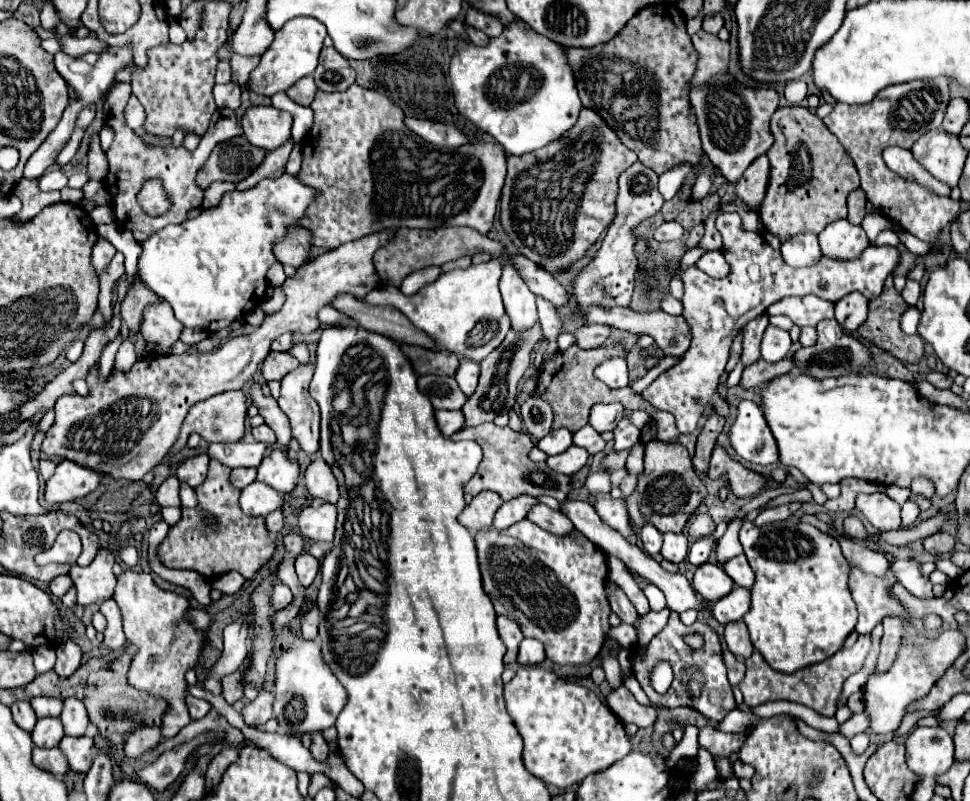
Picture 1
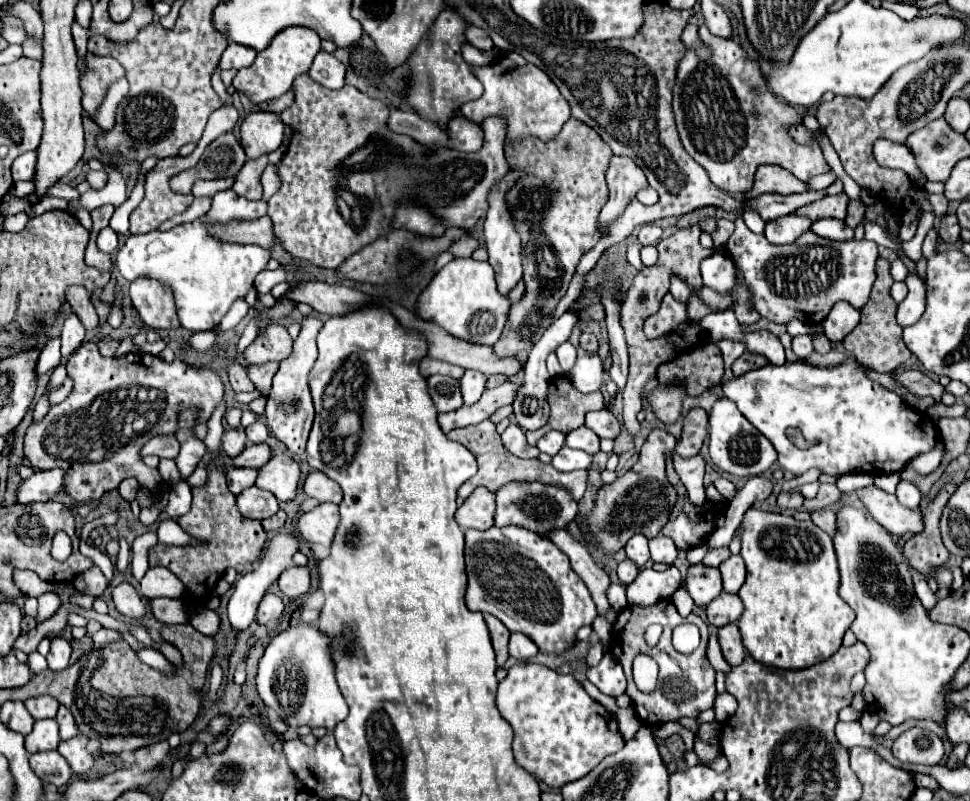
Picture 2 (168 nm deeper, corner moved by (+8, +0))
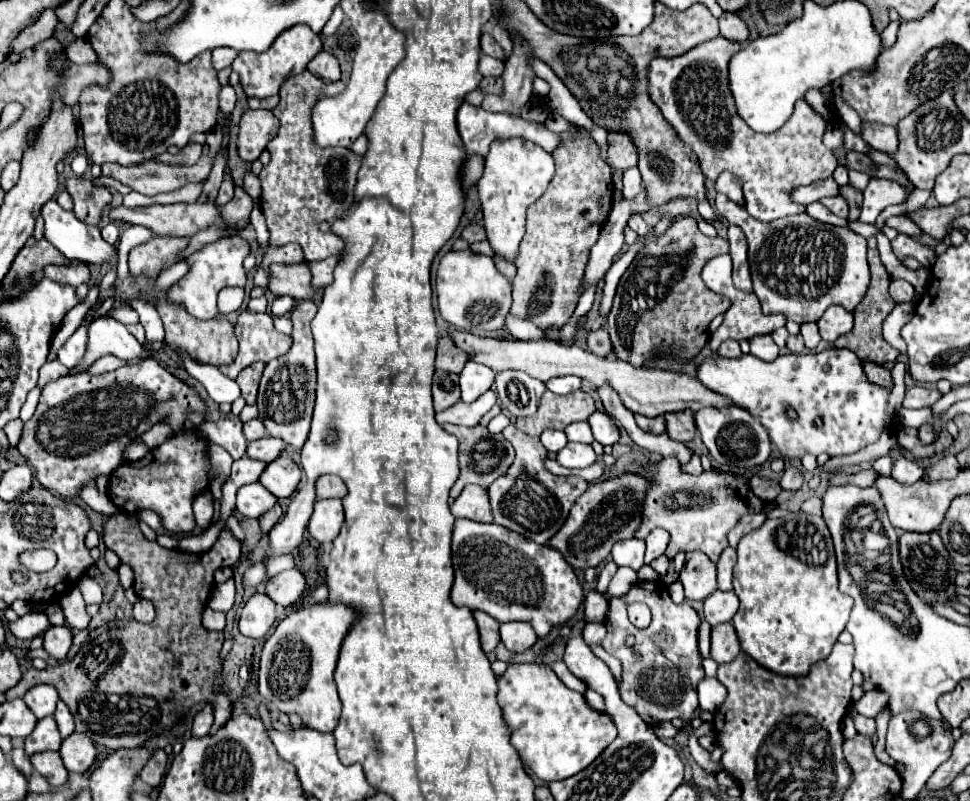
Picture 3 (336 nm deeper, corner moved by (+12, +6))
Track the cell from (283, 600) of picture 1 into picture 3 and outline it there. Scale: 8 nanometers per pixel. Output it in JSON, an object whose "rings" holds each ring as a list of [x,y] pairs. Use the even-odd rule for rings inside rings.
{"rings":[[[264,593],[252,595],[240,615],[240,633],[244,637],[262,639],[276,621],[276,605]]]}

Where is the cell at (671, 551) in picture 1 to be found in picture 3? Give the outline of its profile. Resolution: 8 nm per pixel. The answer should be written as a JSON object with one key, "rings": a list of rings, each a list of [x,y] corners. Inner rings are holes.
{"rings":[[[652,529],[650,535],[644,539],[646,541],[646,557],[644,563],[650,563],[652,559],[658,559],[660,555],[664,555],[666,545],[668,545],[668,531],[666,529]]]}

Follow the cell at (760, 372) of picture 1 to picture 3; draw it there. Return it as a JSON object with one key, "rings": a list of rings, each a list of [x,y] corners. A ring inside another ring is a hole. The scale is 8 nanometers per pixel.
{"rings":[[[726,339],[726,341],[720,345],[718,355],[720,355],[720,357],[740,357],[742,351],[740,351],[740,347],[738,347],[738,341]]]}

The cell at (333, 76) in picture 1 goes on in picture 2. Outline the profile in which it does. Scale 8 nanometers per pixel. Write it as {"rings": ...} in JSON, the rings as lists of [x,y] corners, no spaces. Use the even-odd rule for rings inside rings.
{"rings":[[[320,51],[316,55],[308,75],[328,89],[340,89],[344,85],[344,65],[326,51]]]}

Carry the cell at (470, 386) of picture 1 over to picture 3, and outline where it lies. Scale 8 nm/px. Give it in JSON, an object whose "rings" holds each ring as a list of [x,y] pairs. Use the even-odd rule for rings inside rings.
{"rings":[[[468,361],[468,365],[460,373],[460,389],[462,389],[462,401],[472,403],[482,393],[486,393],[494,383],[494,371],[486,365]]]}

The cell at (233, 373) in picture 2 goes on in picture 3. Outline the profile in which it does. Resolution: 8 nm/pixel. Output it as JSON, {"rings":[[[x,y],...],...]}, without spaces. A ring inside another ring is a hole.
{"rings":[[[142,295],[140,297],[144,301],[148,301],[150,305],[154,305],[154,309],[158,311],[162,323],[164,323],[164,331],[166,331],[166,343],[174,343],[178,347],[182,347],[186,353],[190,353],[192,359],[200,361],[200,363],[208,363],[208,365],[228,365],[234,361],[236,353],[238,353],[238,341],[234,335],[234,325],[224,319],[224,317],[214,317],[210,321],[200,321],[192,315],[186,313],[186,309],[182,305],[176,305],[176,301],[172,301],[170,297],[150,297],[150,295]]]}

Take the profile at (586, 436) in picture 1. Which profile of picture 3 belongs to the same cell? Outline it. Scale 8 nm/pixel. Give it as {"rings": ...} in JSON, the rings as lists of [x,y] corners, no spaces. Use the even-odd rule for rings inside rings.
{"rings":[[[576,421],[572,425],[568,425],[564,429],[568,441],[576,441],[576,443],[592,443],[594,437],[592,437],[592,431],[590,431],[590,425],[586,421]]]}

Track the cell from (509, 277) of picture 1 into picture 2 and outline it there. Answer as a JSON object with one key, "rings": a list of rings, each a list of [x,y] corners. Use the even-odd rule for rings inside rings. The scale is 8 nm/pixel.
{"rings":[[[508,171],[506,177],[494,187],[494,191],[490,193],[490,209],[484,221],[484,239],[486,239],[486,247],[488,247],[488,255],[490,255],[490,265],[494,267],[496,273],[496,285],[500,295],[508,297],[508,293],[516,287],[516,283],[522,279],[522,259],[520,259],[520,235],[516,233],[516,229],[512,227],[512,219],[508,215],[506,203],[504,203],[504,193],[508,191],[508,187],[512,187],[512,181],[516,181],[522,173],[514,173]]]}

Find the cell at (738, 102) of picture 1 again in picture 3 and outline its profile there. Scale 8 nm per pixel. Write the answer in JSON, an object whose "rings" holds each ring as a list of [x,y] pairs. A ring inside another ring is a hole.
{"rings":[[[716,37],[712,41],[700,43],[684,55],[672,59],[652,59],[648,65],[648,95],[662,111],[664,119],[676,129],[682,141],[694,149],[700,159],[700,167],[704,177],[716,181],[722,171],[730,171],[742,179],[744,199],[748,205],[748,213],[760,221],[774,221],[786,215],[804,213],[806,207],[792,201],[792,191],[802,185],[810,185],[822,179],[828,179],[838,167],[832,151],[824,147],[822,135],[826,133],[826,121],[804,101],[796,101],[796,109],[792,117],[774,133],[756,133],[740,117],[736,117],[736,107],[732,105],[732,95],[728,93],[728,61],[740,51],[742,45],[736,41],[728,41],[724,37]]]}

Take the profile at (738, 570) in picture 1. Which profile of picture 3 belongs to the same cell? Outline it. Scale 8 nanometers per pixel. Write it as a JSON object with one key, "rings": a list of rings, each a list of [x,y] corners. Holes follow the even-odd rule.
{"rings":[[[726,547],[716,563],[718,567],[718,589],[730,591],[732,589],[732,569],[736,565],[736,549]]]}

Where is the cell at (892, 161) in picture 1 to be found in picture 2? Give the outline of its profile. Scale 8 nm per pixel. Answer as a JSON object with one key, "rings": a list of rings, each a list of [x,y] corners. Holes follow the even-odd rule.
{"rings":[[[878,139],[874,143],[874,157],[876,161],[882,165],[882,167],[890,167],[890,169],[902,169],[910,175],[912,181],[924,185],[926,183],[926,177],[924,173],[918,169],[916,161],[914,161],[914,155],[910,153],[910,149],[902,143],[892,143],[888,139]]]}

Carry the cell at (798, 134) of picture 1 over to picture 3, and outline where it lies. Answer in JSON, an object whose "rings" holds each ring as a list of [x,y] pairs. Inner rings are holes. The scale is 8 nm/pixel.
{"rings":[[[828,197],[828,199],[824,199],[822,203],[824,203],[832,213],[836,213],[838,217],[844,217],[844,219],[848,217],[848,205],[846,205],[844,197],[834,197],[834,199]]]}

